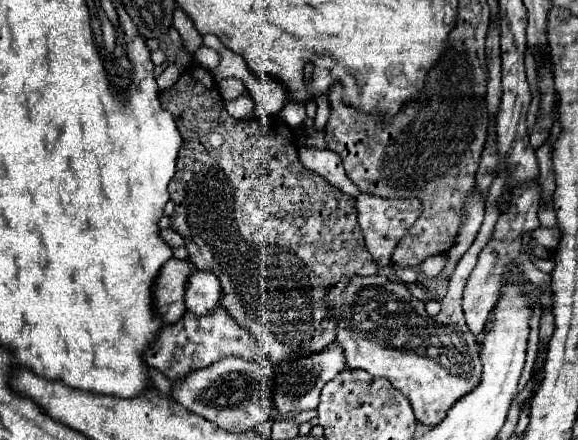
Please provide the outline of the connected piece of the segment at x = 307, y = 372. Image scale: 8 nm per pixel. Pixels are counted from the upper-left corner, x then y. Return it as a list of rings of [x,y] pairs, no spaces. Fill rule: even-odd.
[[[332,343],[330,347],[326,347],[326,351],[322,351],[318,355],[310,355],[306,359],[298,359],[294,363],[278,365],[276,367],[276,387],[274,387],[276,409],[280,413],[294,411],[294,409],[316,409],[320,389],[342,369],[346,369],[346,363],[342,363],[342,349],[338,347],[338,343]]]

